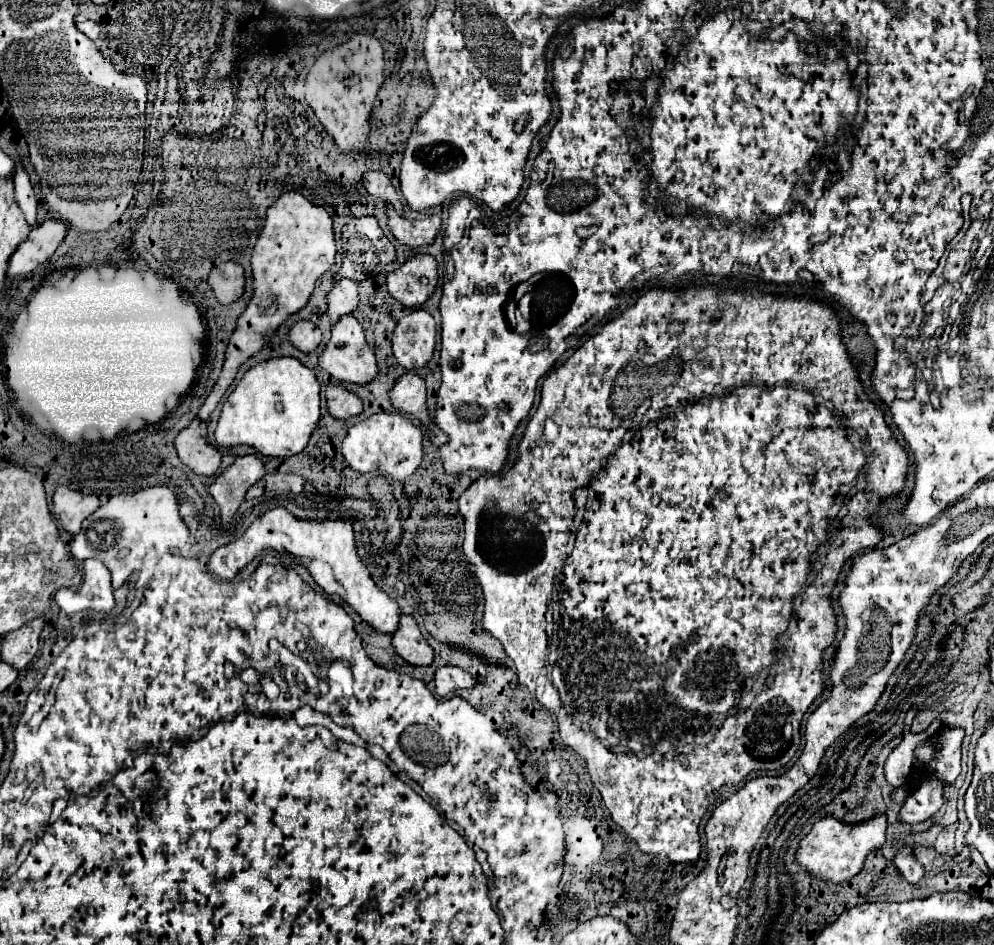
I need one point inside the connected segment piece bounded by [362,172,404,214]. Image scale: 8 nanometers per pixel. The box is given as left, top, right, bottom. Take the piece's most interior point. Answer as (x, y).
(378, 185)

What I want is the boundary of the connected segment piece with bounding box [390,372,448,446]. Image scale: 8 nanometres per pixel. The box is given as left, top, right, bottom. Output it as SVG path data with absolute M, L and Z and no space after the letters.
M414 372L404 374L390 390L390 400L394 408L398 408L400 412L406 412L408 416L414 416L422 426L426 426L434 446L442 446L444 442L448 442L448 436L434 424L434 420L428 414L426 386L418 374Z

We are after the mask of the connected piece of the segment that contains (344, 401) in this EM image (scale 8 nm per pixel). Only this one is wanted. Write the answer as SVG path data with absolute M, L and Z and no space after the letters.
M328 386L326 402L330 414L340 420L348 420L362 412L362 400L356 394L348 392L344 386Z

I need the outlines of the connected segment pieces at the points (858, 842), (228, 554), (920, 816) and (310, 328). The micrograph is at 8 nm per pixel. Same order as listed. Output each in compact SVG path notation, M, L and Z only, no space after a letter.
M874 816L862 824L846 824L834 818L822 818L802 840L798 850L798 862L816 878L828 882L846 882L862 870L866 854L880 848L886 842L886 816Z
M274 508L274 510L266 512L264 516L260 516L244 532L242 538L238 538L236 542L232 542L228 546L218 548L208 560L208 570L224 580L232 580L246 564L250 564L262 550L268 550L268 548L272 548L276 552L288 552L302 560L310 560L310 562L306 562L306 568L324 592L340 596L342 602L352 606L362 616L362 620L368 622L378 632L386 632L386 634L396 632L396 626L400 620L400 608L388 594L384 594L384 590L380 590L374 584L366 564L362 562L362 558L356 552L354 530L352 530L350 522L340 522L340 520L336 520L336 522L326 520L320 524L306 522L306 520L302 522L302 520L294 518L288 510Z
M928 778L928 782L920 782L920 788L914 788L902 806L902 822L920 824L932 818L944 804L942 788L944 784L940 784L938 778Z
M300 320L296 322L296 326L290 330L290 342L302 350L302 352L312 352L320 346L322 342L322 332L318 330L318 326L314 322L308 320Z

